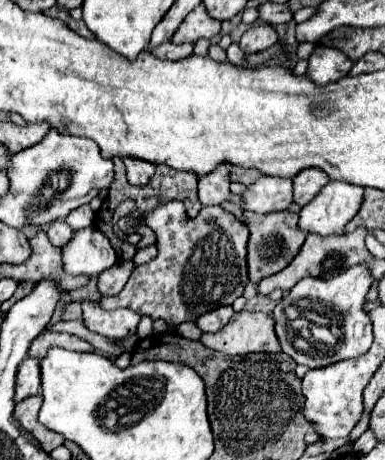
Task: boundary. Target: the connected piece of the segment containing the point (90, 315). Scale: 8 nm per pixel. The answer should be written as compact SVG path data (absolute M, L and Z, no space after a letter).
M83 301L81 309L83 309L83 325L93 333L99 333L111 339L125 339L133 335L141 319L131 309L105 311L99 307L99 303L91 303L91 301Z

